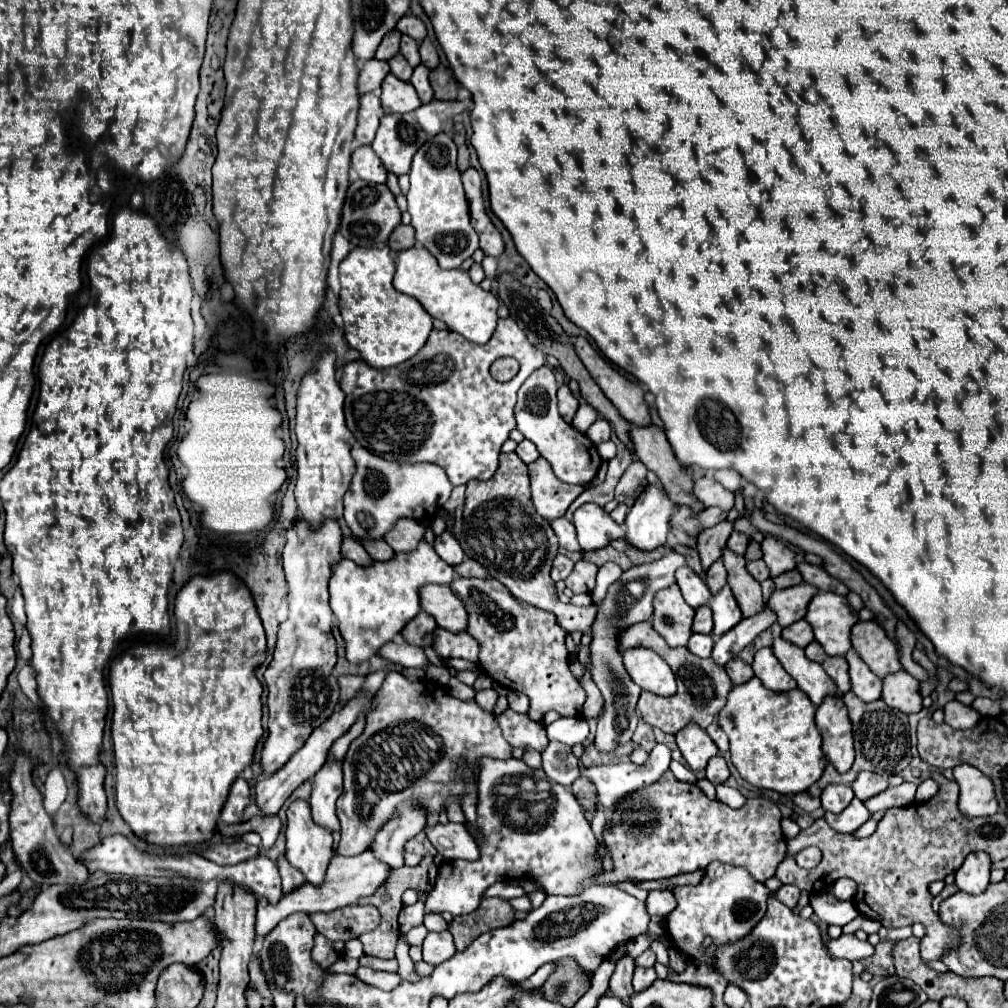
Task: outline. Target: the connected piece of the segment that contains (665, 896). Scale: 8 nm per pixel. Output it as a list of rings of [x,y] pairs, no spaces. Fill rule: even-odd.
[[[653,890],[653,892],[649,892],[649,896],[647,896],[647,912],[653,916],[653,914],[657,914],[657,916],[667,916],[667,914],[671,914],[671,910],[675,910],[675,896],[673,896],[673,892],[667,892],[667,890]]]

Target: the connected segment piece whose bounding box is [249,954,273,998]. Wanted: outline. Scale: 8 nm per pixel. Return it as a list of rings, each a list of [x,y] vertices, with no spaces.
[[[255,954],[255,956],[251,958],[251,964],[249,964],[249,974],[251,974],[251,986],[253,986],[255,990],[259,990],[259,994],[261,994],[263,998],[273,998],[273,996],[271,996],[271,990],[269,990],[269,986],[267,986],[265,972],[263,972],[263,968],[261,968],[259,954]]]

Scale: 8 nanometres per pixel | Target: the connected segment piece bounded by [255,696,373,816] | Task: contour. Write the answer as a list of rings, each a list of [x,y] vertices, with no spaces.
[[[355,696],[353,700],[349,700],[339,714],[335,712],[323,726],[319,726],[319,730],[313,730],[313,734],[309,736],[309,740],[305,742],[305,746],[303,746],[301,750],[297,750],[297,752],[291,756],[291,760],[289,760],[281,770],[277,770],[273,776],[265,776],[263,780],[259,780],[259,782],[255,784],[255,802],[257,802],[259,810],[263,812],[263,816],[277,816],[277,812],[281,810],[281,806],[285,804],[285,800],[291,796],[291,792],[293,792],[299,784],[303,784],[305,780],[313,778],[315,772],[319,770],[319,766],[323,766],[325,756],[327,756],[331,744],[351,728],[351,724],[357,720],[357,716],[359,716],[361,710],[367,710],[367,712],[369,712],[371,706],[373,706],[371,698]]]

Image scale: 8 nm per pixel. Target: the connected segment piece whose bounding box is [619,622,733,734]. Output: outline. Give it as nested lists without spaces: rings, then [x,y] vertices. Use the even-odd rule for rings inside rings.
[[[641,622],[631,626],[631,630],[625,630],[619,638],[621,650],[627,648],[635,648],[635,646],[645,646],[655,650],[661,658],[669,660],[671,670],[675,672],[677,678],[677,692],[669,698],[661,698],[661,700],[645,700],[645,692],[641,692],[637,710],[641,712],[643,720],[655,728],[661,728],[667,734],[677,734],[685,724],[689,722],[697,722],[701,728],[707,728],[711,722],[715,722],[719,710],[725,706],[727,702],[727,694],[731,690],[731,678],[727,676],[725,668],[713,660],[713,658],[699,658],[695,654],[691,654],[685,646],[683,648],[671,648],[667,646],[667,642],[653,630],[651,622]]]

